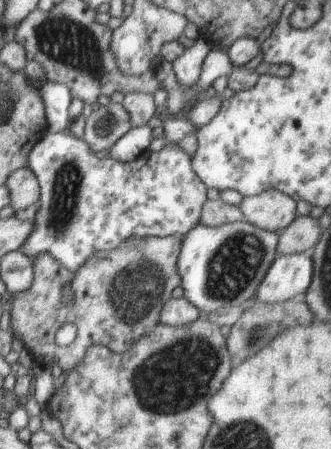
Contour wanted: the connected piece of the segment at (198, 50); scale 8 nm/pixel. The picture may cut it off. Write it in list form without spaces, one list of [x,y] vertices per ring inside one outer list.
[[[202,35],[197,39],[194,46],[186,47],[182,56],[178,56],[173,62],[173,69],[176,80],[184,86],[194,86],[200,78],[201,66],[206,58],[207,52],[211,49],[209,41]]]

